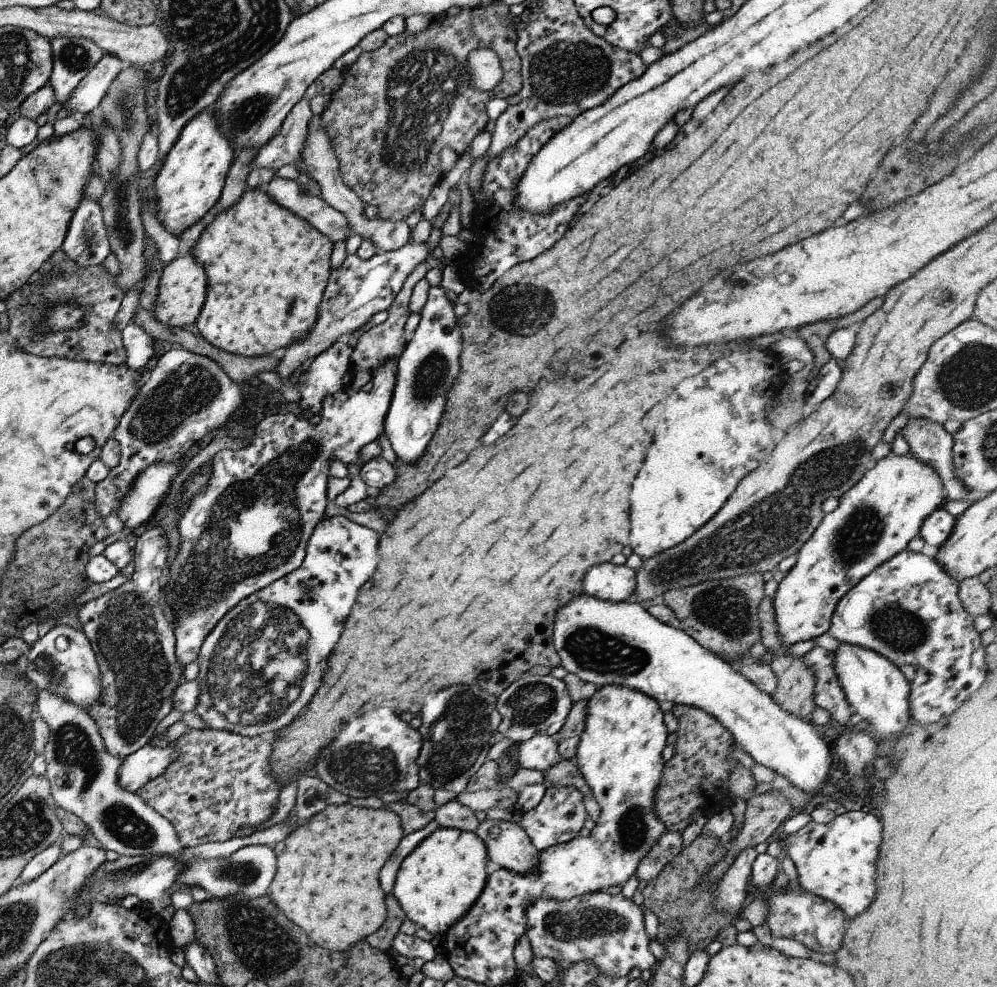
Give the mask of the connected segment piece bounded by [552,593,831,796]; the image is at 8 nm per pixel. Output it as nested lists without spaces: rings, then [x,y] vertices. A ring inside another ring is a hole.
[[[581,593],[555,611],[552,643],[560,658],[559,665],[584,683],[596,687],[606,684],[627,686],[641,691],[657,702],[669,700],[674,705],[687,705],[704,710],[707,714],[713,715],[719,724],[731,733],[734,742],[737,742],[755,763],[780,774],[803,792],[813,792],[813,796],[818,792],[820,794],[826,792],[825,779],[828,772],[831,772],[829,771],[831,744],[828,740],[819,738],[814,725],[785,712],[768,694],[761,692],[741,674],[735,672],[731,664],[704,649],[681,628],[676,629],[659,622],[639,602],[608,601]]]

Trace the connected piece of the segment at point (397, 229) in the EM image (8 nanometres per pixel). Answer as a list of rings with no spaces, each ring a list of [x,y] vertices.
[[[320,114],[311,115],[306,126],[306,137],[304,145],[299,153],[300,173],[305,174],[312,180],[315,180],[319,186],[319,197],[323,199],[332,209],[338,210],[348,220],[348,227],[351,235],[357,234],[362,239],[370,240],[377,252],[392,251],[402,247],[410,242],[409,226],[403,221],[384,221],[383,219],[373,216],[367,206],[365,206],[360,198],[357,198],[350,188],[342,183],[338,171],[338,160],[334,150],[331,148],[329,137],[325,134]]]

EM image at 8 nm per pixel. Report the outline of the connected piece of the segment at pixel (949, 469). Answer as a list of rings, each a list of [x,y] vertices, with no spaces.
[[[910,419],[899,432],[907,443],[908,452],[937,471],[945,499],[969,501],[976,497],[954,478],[952,434],[947,433],[943,425],[927,419]]]

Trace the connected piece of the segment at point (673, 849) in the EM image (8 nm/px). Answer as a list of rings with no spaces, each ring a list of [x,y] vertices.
[[[663,831],[647,854],[637,861],[634,872],[637,880],[643,880],[646,884],[652,881],[662,866],[669,862],[681,847],[681,835],[677,831]]]

